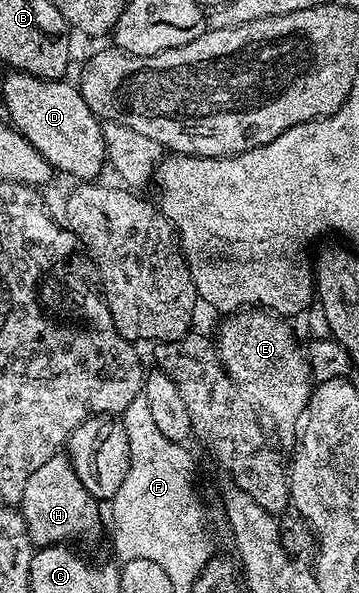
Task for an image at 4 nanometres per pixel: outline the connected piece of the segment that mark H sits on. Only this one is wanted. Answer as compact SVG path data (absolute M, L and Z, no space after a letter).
M56 455L49 463L41 463L41 467L29 475L29 483L25 483L21 512L32 546L75 543L71 541L78 537L93 536L99 529L99 509L100 502L91 497L81 479L77 479L77 471L73 471L71 458L66 455Z

